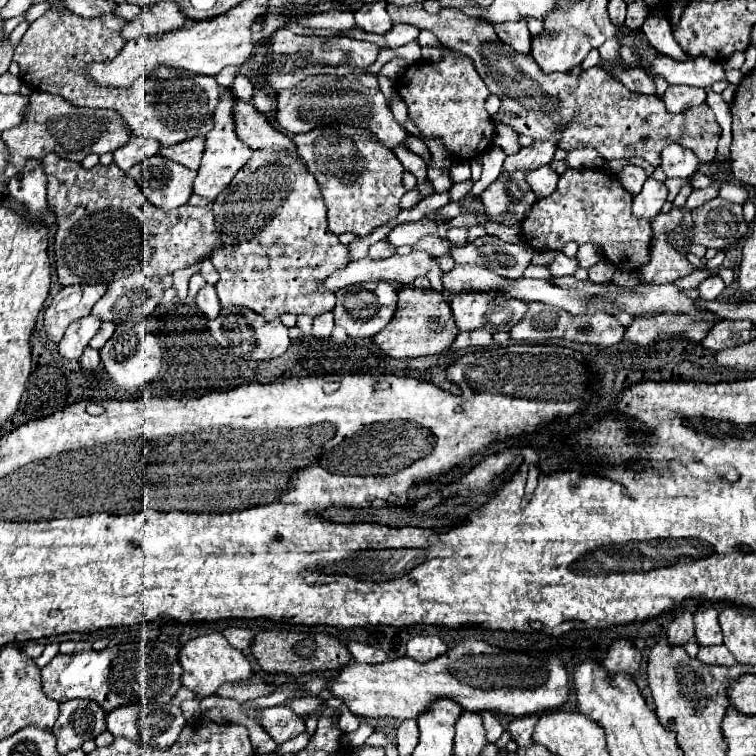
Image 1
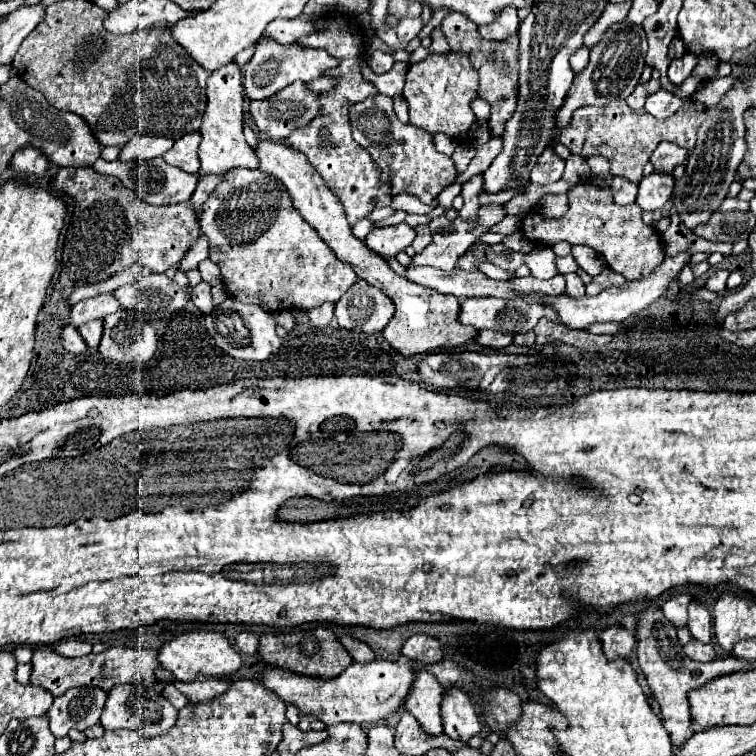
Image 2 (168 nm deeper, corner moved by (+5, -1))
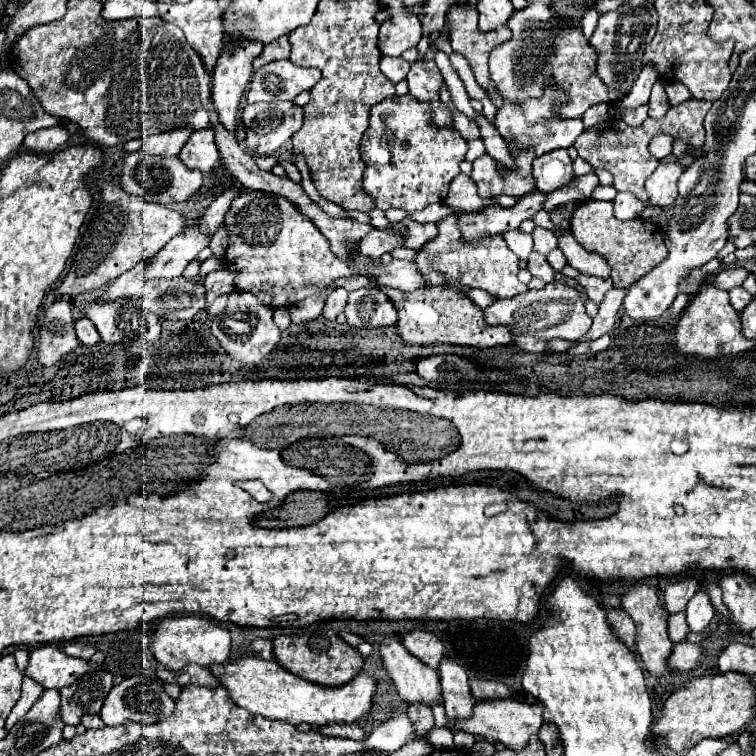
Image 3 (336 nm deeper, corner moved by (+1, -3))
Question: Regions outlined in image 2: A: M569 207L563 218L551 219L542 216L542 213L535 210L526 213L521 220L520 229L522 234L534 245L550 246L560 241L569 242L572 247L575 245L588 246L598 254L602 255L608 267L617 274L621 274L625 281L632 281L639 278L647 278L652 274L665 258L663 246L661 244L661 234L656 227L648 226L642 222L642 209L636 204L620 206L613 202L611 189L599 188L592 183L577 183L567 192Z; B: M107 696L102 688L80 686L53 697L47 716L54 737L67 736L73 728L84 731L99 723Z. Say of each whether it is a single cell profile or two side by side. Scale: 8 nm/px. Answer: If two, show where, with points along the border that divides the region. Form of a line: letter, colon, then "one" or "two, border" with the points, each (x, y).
A: one
B: one

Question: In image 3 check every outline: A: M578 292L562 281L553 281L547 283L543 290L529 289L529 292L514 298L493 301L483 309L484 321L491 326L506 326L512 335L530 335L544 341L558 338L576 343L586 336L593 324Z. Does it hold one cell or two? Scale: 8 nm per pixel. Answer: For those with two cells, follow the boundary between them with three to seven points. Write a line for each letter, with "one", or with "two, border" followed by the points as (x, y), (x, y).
A: one

